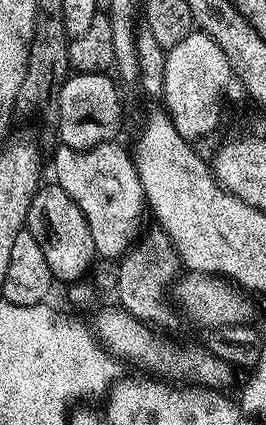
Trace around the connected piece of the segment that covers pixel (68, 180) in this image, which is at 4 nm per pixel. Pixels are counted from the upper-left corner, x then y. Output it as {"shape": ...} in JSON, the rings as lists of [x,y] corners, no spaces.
{"shape":[[[116,141],[103,143],[88,151],[60,145],[52,155],[51,178],[66,189],[66,197],[70,197],[70,201],[82,209],[86,225],[90,225],[90,237],[94,237],[94,249],[101,260],[116,261],[124,256],[141,234],[140,222],[144,215],[146,219],[142,181],[129,148],[119,147],[118,144]]]}

